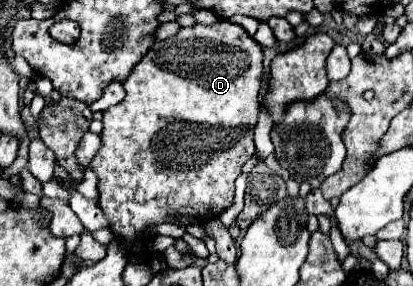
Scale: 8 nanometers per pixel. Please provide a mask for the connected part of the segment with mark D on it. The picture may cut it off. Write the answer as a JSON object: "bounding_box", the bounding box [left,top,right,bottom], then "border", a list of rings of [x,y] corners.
{"bounding_box":[91,19,263,265],"border":[[[219,19],[213,25],[191,25],[191,27],[181,27],[179,33],[175,37],[169,37],[165,41],[155,41],[155,45],[147,51],[147,57],[143,57],[139,61],[139,65],[135,65],[135,69],[131,71],[131,75],[127,77],[127,81],[123,83],[125,87],[125,99],[113,107],[109,107],[105,111],[105,127],[103,127],[103,143],[101,149],[97,151],[97,155],[91,161],[91,169],[97,173],[99,177],[99,207],[103,209],[103,213],[109,219],[109,229],[113,231],[113,235],[123,241],[123,247],[129,251],[129,255],[137,255],[141,257],[143,265],[149,265],[151,259],[155,257],[155,253],[151,251],[151,239],[153,235],[149,233],[151,225],[159,225],[159,223],[177,223],[177,225],[185,225],[183,221],[187,221],[189,225],[207,225],[211,219],[219,217],[227,207],[233,205],[233,193],[235,193],[235,179],[241,173],[241,167],[251,159],[251,155],[255,153],[255,145],[253,145],[253,131],[257,125],[257,117],[261,111],[261,83],[263,83],[263,49],[261,45],[237,23],[231,23],[227,19]]]}

